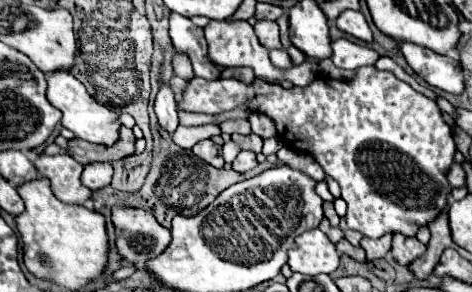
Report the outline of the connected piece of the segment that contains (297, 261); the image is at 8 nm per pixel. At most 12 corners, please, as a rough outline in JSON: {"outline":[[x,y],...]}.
{"outline":[[320,228],[296,236],[292,272],[338,268],[340,254]]}

